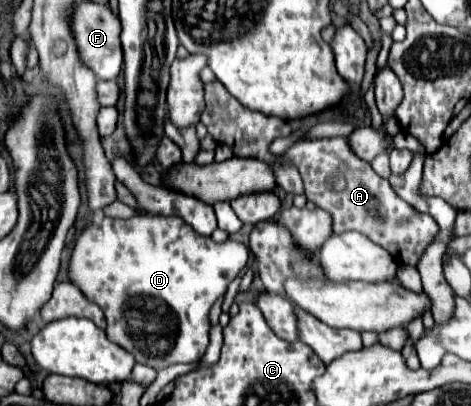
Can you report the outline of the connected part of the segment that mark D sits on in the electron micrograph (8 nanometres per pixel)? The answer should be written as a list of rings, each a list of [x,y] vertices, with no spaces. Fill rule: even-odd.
[[[133,216],[127,220],[103,218],[101,224],[87,226],[75,242],[69,276],[89,300],[101,306],[107,318],[107,336],[123,350],[131,352],[139,364],[163,370],[169,364],[199,362],[209,346],[209,310],[227,286],[237,278],[249,260],[249,248],[237,240],[215,242],[197,236],[189,224],[177,216]]]

